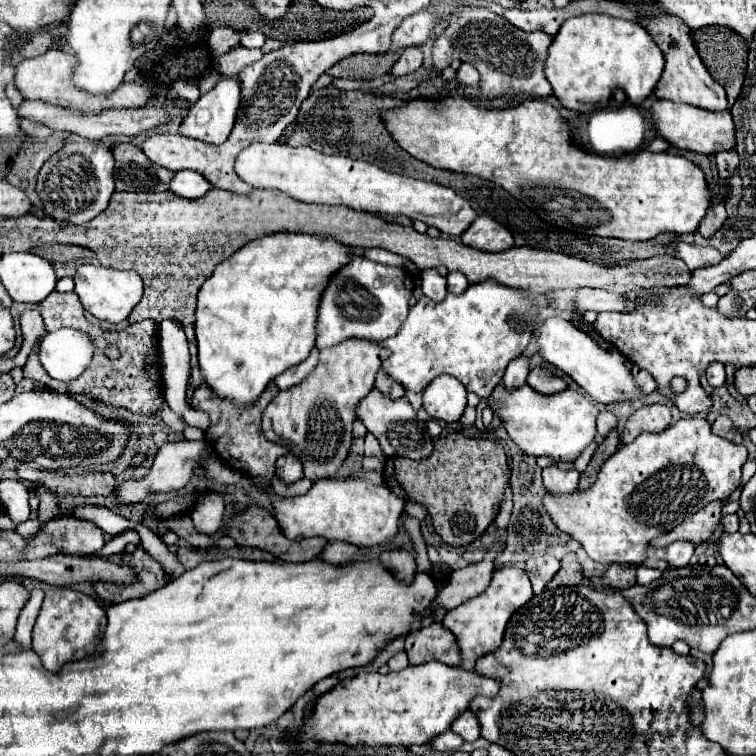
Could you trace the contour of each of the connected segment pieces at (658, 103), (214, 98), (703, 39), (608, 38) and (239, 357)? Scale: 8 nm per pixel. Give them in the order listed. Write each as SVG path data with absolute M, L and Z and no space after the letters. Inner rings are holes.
M656 98L652 102L648 112L650 112L650 118L652 118L654 126L656 126L658 136L664 138L674 148L702 152L702 154L714 154L714 152L720 152L720 150L730 150L736 144L734 142L734 126L732 126L730 112L712 114L710 110L700 110L696 106L674 104L670 100L660 100L660 98Z
M222 74L220 80L214 84L214 88L202 94L198 102L188 110L186 120L180 126L180 134L202 140L202 142L210 142L210 144L222 144L234 128L234 120L238 116L240 102L242 102L240 74Z
M720 26L700 28L692 34L692 40L712 78L726 88L732 106L744 84L748 58L746 42L732 30Z
M582 14L574 16L568 22L564 22L548 50L546 60L546 78L552 84L554 96L562 102L564 108L576 110L582 104L598 104L592 108L606 108L602 104L610 104L614 90L622 90L630 104L638 106L642 104L658 84L662 70L664 70L664 54L658 48L658 44L652 40L652 36L646 32L644 26L628 20L620 20L608 14Z
M280 232L258 238L256 242L248 242L236 254L232 254L232 258L216 266L212 276L198 292L194 330L202 378L218 398L240 408L254 406L270 380L308 358L316 340L314 324L320 286L324 286L324 278L328 278L328 274L332 274L332 270L336 270L336 266L340 266L348 254L348 248L332 238Z

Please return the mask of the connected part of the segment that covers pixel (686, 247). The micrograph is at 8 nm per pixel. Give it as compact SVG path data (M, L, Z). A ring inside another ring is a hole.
M676 242L672 246L674 250L674 256L680 258L690 270L696 270L696 268L706 268L710 264L718 264L724 254L720 254L716 248L712 246L696 246L696 244L682 244L682 242Z

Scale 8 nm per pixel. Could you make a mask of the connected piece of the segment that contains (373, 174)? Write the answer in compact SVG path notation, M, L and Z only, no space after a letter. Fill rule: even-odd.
M254 142L238 154L234 168L236 174L254 188L274 188L302 202L338 204L370 214L402 214L412 220L422 220L428 226L436 226L450 236L460 236L476 220L476 210L452 188L392 174L376 164L340 154L322 154L312 148L292 148L278 142Z

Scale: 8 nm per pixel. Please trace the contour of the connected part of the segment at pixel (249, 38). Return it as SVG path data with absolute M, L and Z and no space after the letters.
M248 30L240 32L240 44L244 48L262 48L264 40L266 40L266 36L260 32L248 32Z

